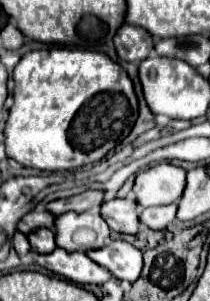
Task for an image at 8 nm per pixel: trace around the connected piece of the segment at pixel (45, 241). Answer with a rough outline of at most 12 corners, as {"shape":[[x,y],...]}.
{"shape":[[48,227],[30,231],[32,251],[56,249],[54,233]]}

